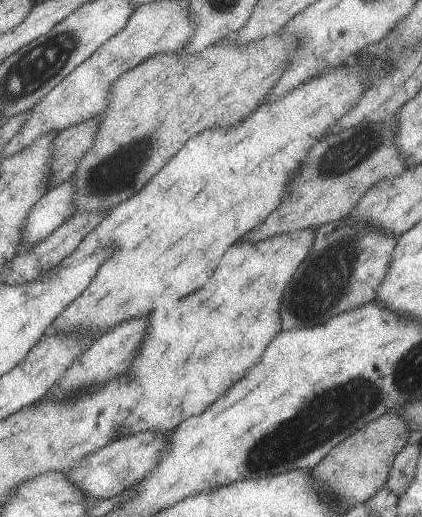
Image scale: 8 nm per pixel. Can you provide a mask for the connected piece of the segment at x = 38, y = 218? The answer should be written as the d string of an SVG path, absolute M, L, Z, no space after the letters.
M65 181L51 187L27 213L21 244L34 245L48 237L60 224L75 214L74 184Z

